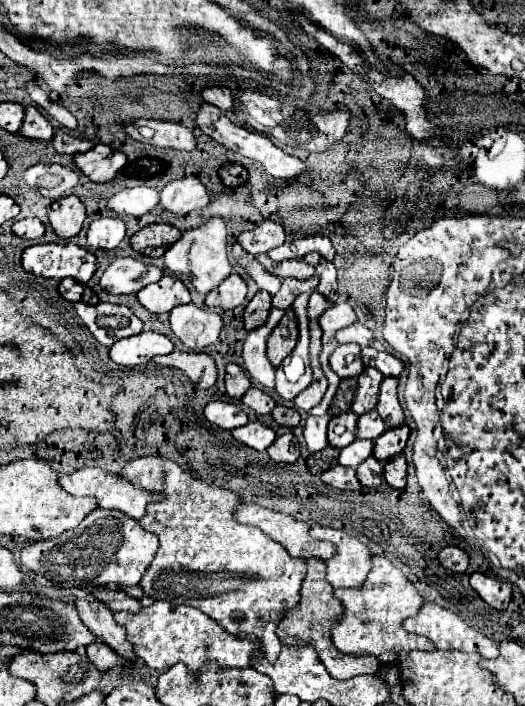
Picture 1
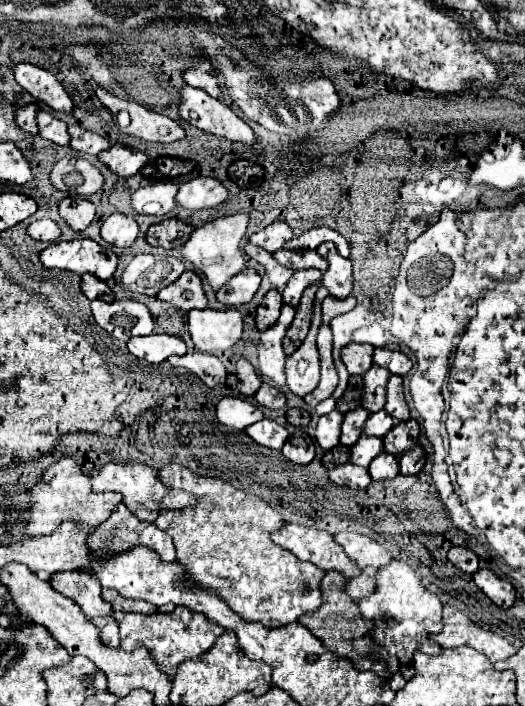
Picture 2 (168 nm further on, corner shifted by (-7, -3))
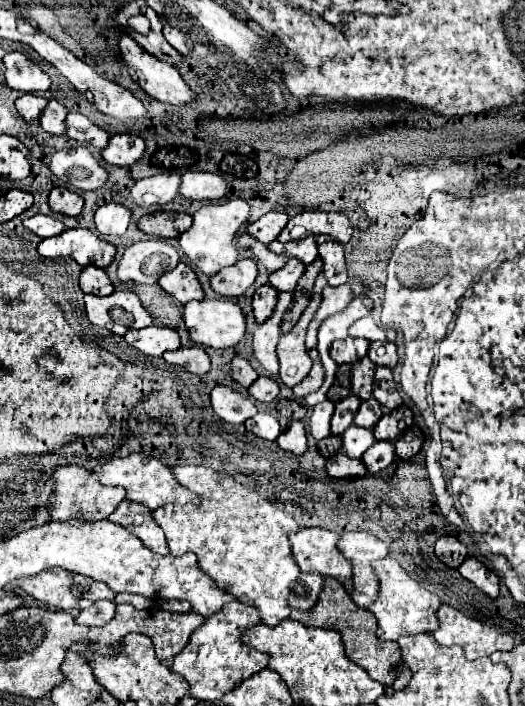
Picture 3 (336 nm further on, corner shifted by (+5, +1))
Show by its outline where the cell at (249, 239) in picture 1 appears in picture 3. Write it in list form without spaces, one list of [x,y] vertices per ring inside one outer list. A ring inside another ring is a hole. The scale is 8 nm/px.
[[[270,212],[270,214],[262,216],[260,220],[248,224],[246,232],[252,234],[254,238],[258,238],[264,244],[270,244],[284,230],[286,222],[288,222],[288,216],[284,212]]]

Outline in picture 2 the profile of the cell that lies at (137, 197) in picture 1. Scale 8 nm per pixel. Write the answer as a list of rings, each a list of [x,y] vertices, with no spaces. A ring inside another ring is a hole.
[[[150,184],[132,194],[132,208],[136,214],[162,216],[174,208],[174,196],[178,192],[176,184]]]

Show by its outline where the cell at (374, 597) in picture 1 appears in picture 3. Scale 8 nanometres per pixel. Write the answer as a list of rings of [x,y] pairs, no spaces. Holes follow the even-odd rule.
[[[390,556],[384,560],[376,560],[372,566],[380,580],[380,596],[372,606],[368,606],[368,610],[378,620],[378,638],[380,640],[398,640],[400,636],[408,636],[408,634],[434,632],[438,628],[436,610],[442,604],[440,598],[436,594],[430,594],[416,580],[412,580],[408,576],[408,572]]]

